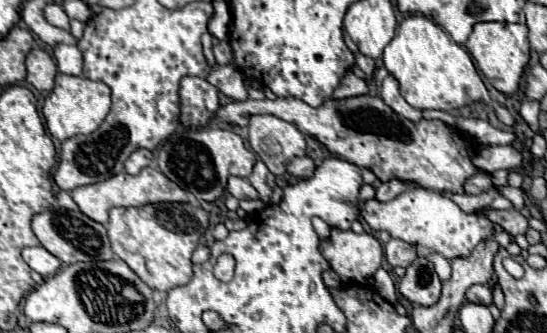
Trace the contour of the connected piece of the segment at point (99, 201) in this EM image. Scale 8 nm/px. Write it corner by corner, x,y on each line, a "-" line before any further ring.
151,166
143,168
137,176
121,172
99,184
75,188
71,196
79,204
83,214
87,214
89,218
101,224
109,222
109,208
113,206
147,206
147,204
161,204
161,202
187,202
187,192
179,188
175,182
171,182
159,168
151,168

